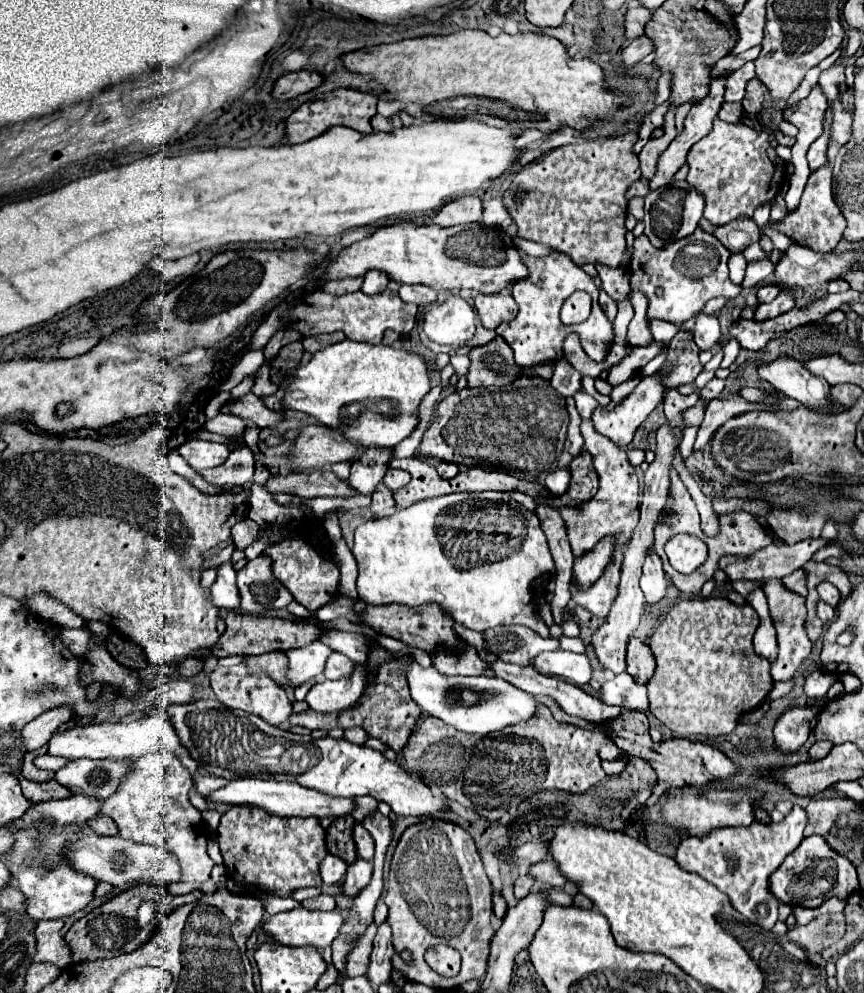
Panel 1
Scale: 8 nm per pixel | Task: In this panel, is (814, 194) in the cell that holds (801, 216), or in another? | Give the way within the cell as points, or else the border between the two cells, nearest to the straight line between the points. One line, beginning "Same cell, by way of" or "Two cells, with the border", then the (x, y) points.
Same cell, by way of (807, 199)

